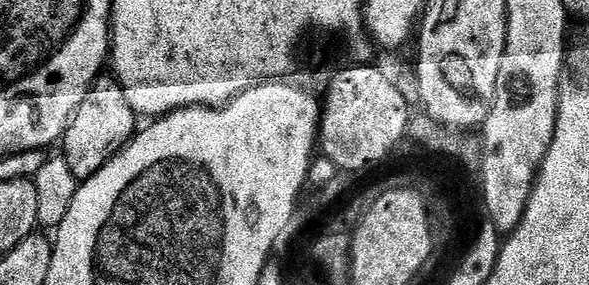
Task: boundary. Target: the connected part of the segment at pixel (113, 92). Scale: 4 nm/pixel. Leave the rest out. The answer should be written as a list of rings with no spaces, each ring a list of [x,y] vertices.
[[[99,77],[84,96],[80,108],[76,108],[76,112],[71,116],[64,135],[64,157],[77,180],[85,180],[100,172],[100,168],[104,168],[108,160],[116,157],[130,143],[136,133],[134,121],[136,115],[128,104],[117,78]]]

